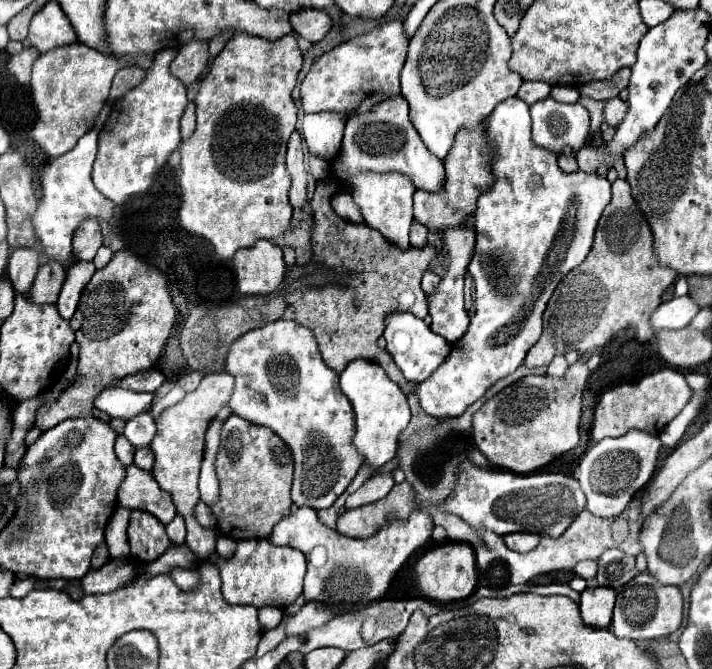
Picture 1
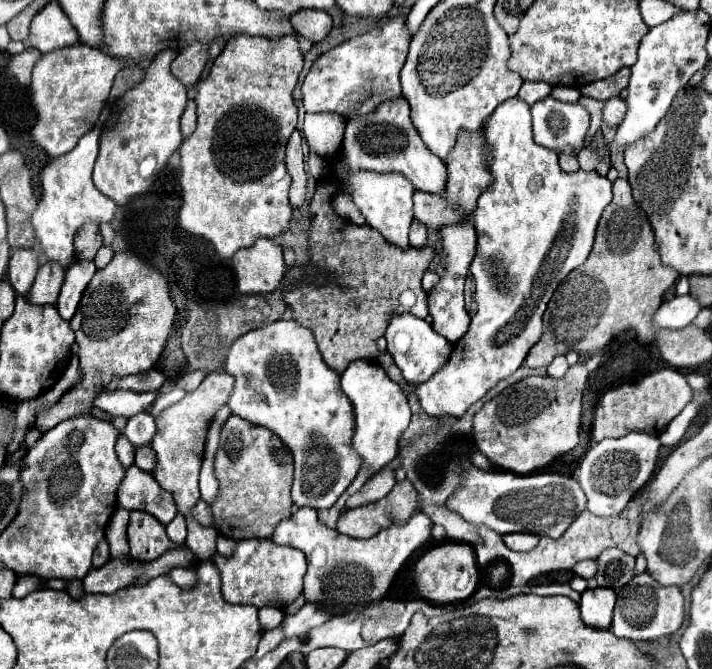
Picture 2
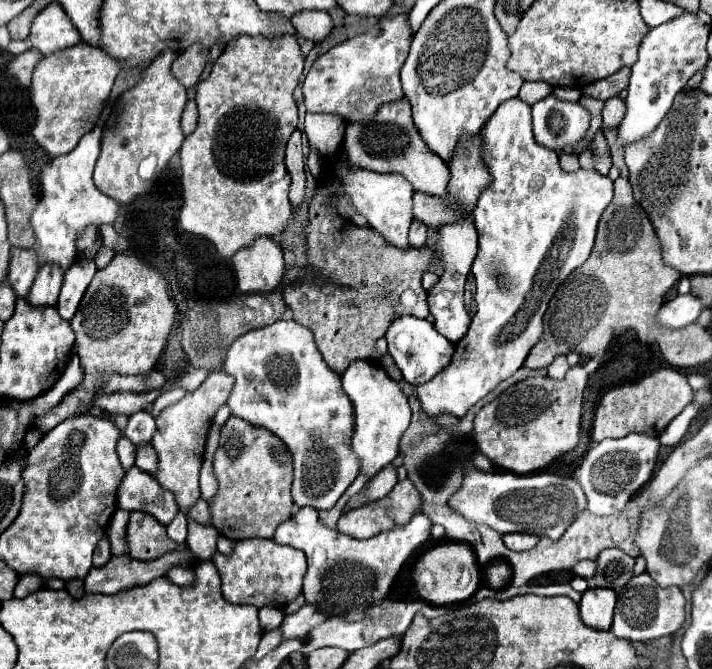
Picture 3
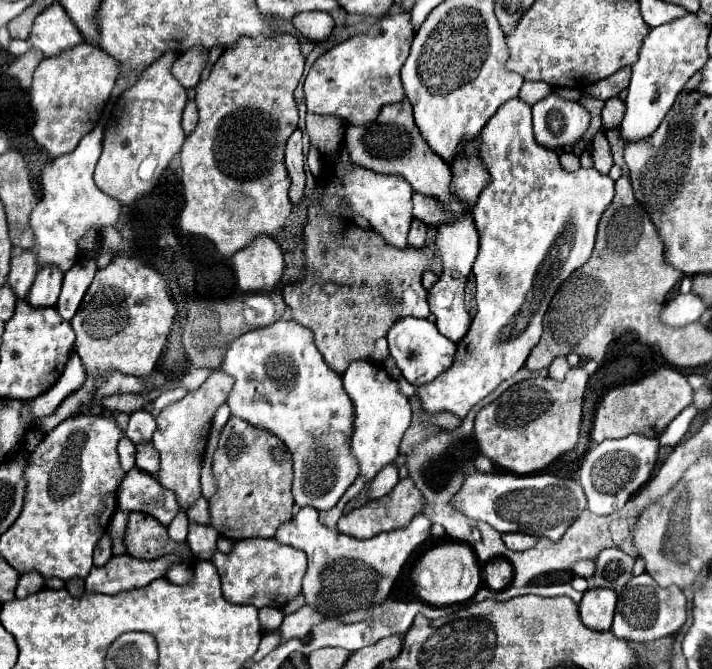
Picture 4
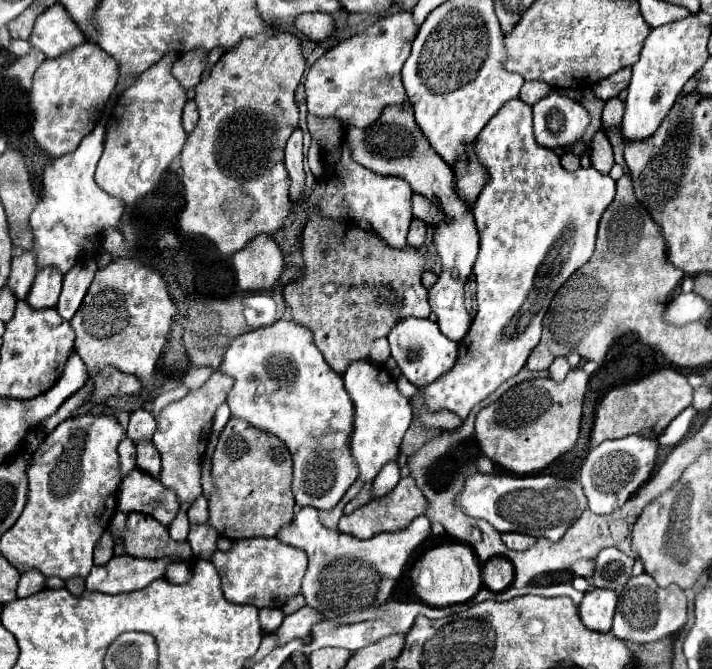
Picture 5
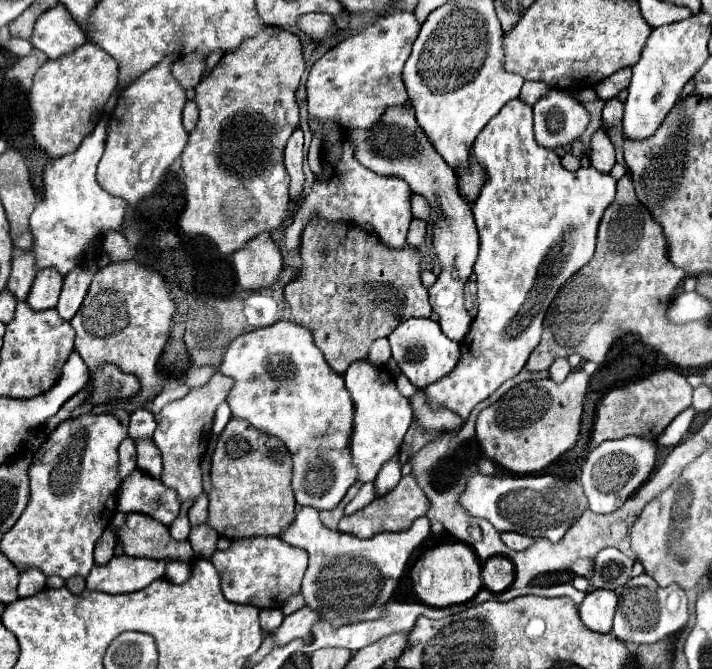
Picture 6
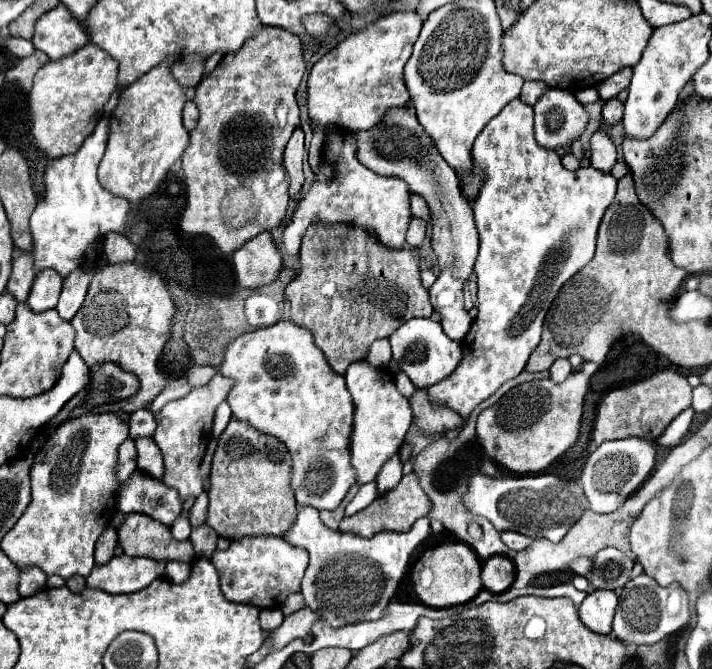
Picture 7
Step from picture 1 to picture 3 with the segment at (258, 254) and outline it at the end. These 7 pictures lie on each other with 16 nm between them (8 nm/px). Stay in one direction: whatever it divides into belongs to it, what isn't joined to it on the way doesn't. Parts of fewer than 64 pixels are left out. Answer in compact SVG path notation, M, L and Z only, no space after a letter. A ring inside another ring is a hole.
M260 236L252 246L238 250L232 262L238 276L238 288L244 294L272 292L284 274L282 248L268 236Z

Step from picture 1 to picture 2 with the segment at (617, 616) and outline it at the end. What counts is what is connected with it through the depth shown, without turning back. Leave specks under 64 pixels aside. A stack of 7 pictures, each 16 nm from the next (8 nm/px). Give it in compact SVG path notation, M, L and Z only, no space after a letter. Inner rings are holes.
M648 572L634 576L620 592L614 608L614 620L610 630L618 638L628 640L656 640L662 636L674 634L684 622L684 596L678 586L666 586L662 588L648 576Z

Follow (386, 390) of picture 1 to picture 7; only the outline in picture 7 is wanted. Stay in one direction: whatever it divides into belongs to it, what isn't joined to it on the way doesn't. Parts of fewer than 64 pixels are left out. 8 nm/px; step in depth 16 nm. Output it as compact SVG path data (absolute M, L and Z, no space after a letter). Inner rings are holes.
M362 360L350 364L344 378L354 400L354 432L350 438L352 466L356 468L356 480L362 486L368 482L368 472L380 472L382 464L400 450L412 424L412 410L408 400L396 390L390 370L372 368Z

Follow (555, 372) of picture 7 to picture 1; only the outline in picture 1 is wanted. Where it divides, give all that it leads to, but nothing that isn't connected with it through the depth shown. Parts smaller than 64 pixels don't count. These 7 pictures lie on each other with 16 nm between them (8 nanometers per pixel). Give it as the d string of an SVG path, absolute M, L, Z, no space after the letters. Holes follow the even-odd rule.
M556 356L556 358L550 362L550 366L548 366L548 374L550 374L550 376L560 378L560 376L564 376L566 368L568 368L566 358L564 358L564 356Z

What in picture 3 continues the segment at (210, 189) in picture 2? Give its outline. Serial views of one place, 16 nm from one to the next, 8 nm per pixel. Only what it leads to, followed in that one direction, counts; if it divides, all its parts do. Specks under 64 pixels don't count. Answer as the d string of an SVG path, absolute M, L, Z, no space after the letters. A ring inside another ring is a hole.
M292 34L254 38L240 36L228 44L208 78L198 82L198 126L180 150L184 188L180 228L208 238L222 258L230 258L260 236L278 236L292 214L284 148L298 124L292 92L304 70L304 56Z

